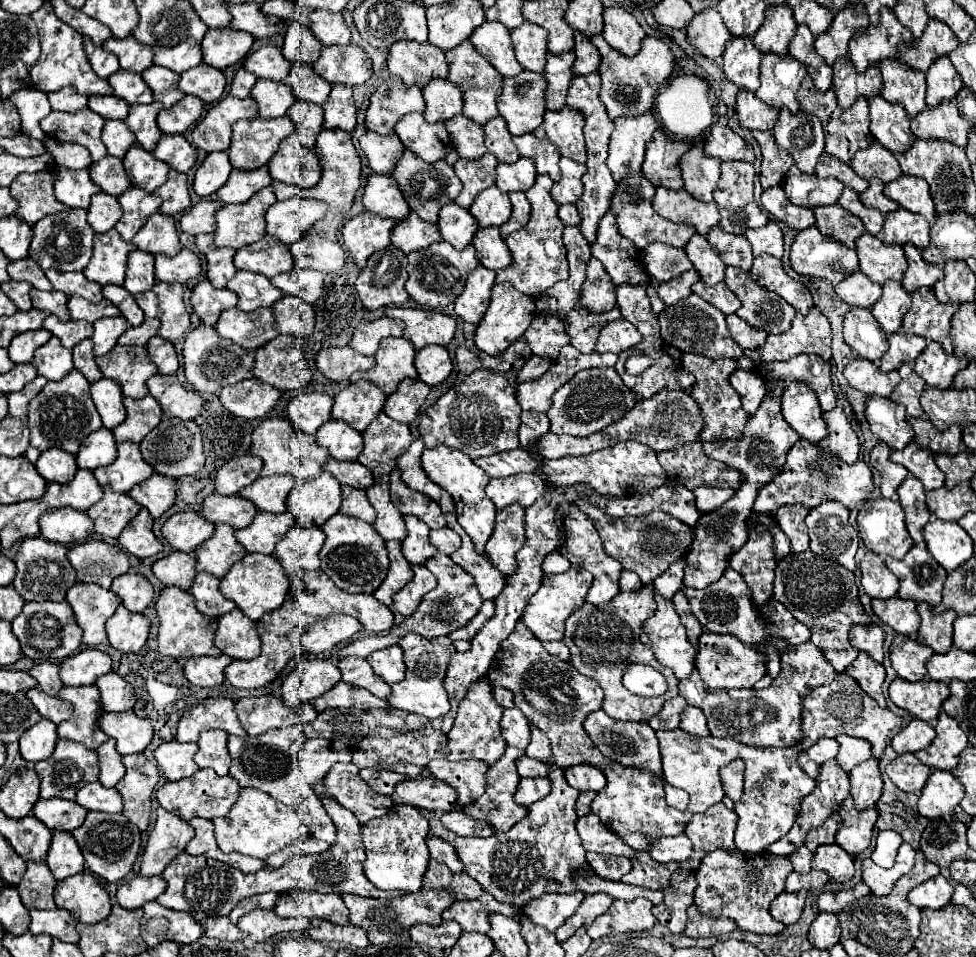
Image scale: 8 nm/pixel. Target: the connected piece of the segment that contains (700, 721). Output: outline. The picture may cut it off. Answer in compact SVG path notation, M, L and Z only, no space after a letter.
M688 706L688 708L682 712L680 728L686 730L686 732L690 732L690 734L704 734L704 732L708 732L706 716L704 716L702 710L698 710L696 706Z

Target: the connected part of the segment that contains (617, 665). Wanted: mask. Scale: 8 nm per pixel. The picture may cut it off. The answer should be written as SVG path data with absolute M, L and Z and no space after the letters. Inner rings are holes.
M650 584L650 586L644 586L644 590L638 594L620 592L618 596L614 596L610 602L606 602L602 606L594 606L594 604L586 602L566 620L564 642L572 652L570 664L580 674L584 674L600 684L600 688L604 690L602 710L614 720L650 722L650 718L660 714L664 700L672 698L674 688L678 688L678 678L674 678L674 672L668 666L662 666L654 658L652 650L648 650L640 642L642 624L646 622L646 618L650 618L650 614L654 614L654 610L656 610L656 602L654 602L652 584ZM630 664L648 664L648 666L656 668L658 672L662 672L668 682L666 694L662 694L660 698L642 698L642 696L636 696L630 690L626 690L622 684L622 674Z

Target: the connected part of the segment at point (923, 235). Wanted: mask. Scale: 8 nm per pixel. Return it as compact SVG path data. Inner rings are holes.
M896 210L886 214L886 222L882 228L882 242L886 244L908 244L912 242L916 248L924 250L928 246L930 224L926 218L912 214L908 210Z

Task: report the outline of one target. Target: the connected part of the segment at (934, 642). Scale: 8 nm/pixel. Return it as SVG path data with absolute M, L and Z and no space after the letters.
M926 602L918 604L918 614L922 618L920 630L916 634L918 644L930 646L938 654L946 654L952 648L952 622L956 618L954 610L946 610L942 614L932 614Z

